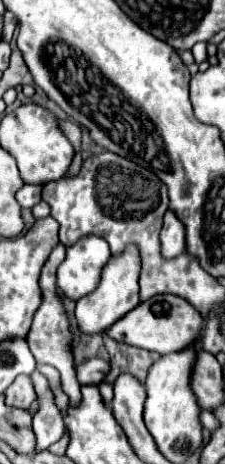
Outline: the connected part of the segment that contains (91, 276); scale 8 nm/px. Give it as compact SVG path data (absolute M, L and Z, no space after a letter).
M80 237L78 243L66 249L66 259L58 267L58 287L68 299L80 299L96 289L100 271L110 257L110 247L104 237Z

